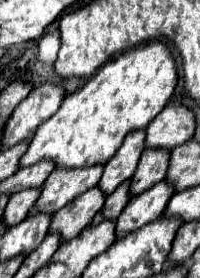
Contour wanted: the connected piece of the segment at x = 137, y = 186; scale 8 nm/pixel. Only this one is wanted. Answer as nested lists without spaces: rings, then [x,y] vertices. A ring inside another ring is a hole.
[[[144,149],[138,169],[130,179],[132,181],[130,183],[130,197],[136,197],[136,195],[148,191],[158,181],[162,181],[168,171],[168,161],[170,161],[170,151]]]

